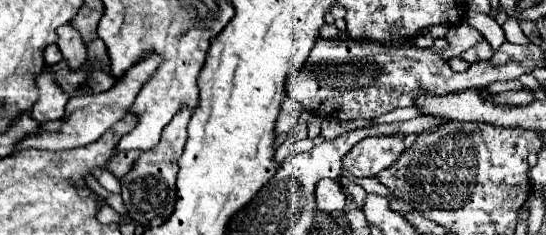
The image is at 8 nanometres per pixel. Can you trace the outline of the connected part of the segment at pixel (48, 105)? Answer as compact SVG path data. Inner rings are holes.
M50 75L38 77L38 101L30 107L30 117L36 121L56 121L64 117L64 107L68 103L68 93L64 93L60 87L54 87L54 79Z

